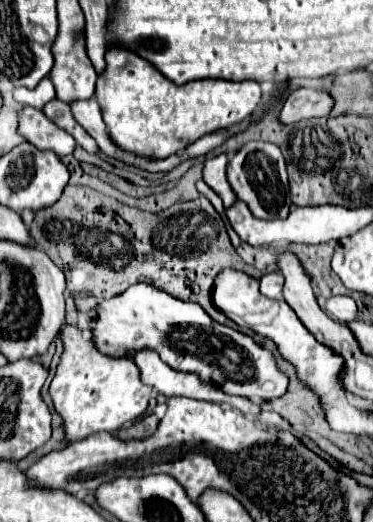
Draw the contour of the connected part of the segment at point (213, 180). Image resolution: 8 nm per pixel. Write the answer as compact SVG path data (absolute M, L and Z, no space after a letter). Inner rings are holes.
M221 153L213 159L205 159L203 163L203 181L223 199L225 207L231 207L235 203L235 193L225 177L225 167L227 167L227 153Z

